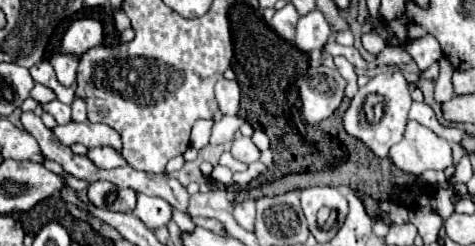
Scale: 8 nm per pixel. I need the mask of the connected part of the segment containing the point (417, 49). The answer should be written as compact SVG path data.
M431 35L407 43L407 51L413 57L413 61L419 65L419 69L427 69L443 57L439 43Z

